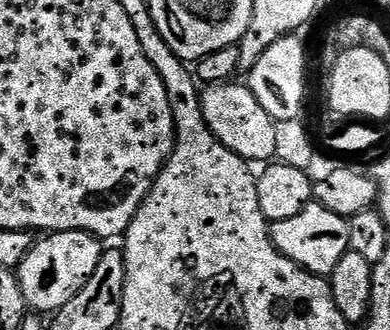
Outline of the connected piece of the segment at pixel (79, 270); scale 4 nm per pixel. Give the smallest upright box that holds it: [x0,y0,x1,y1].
[18,232,102,314]

